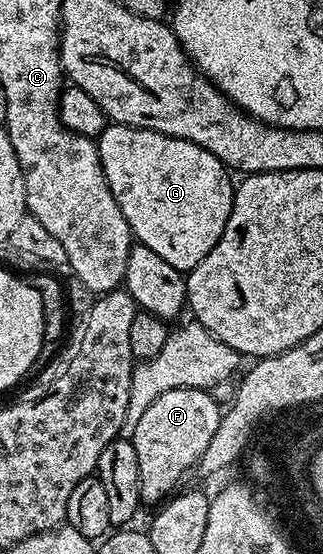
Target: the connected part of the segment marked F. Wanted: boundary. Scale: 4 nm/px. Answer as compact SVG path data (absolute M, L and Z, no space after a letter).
M202 387L161 393L161 397L145 409L141 421L137 421L137 429L129 438L133 449L137 449L140 504L162 504L180 486L178 483L182 481L183 474L190 467L192 470L205 449L209 449L209 440L213 433L217 433L221 418L221 403L219 407L218 401L211 395L214 394Z

